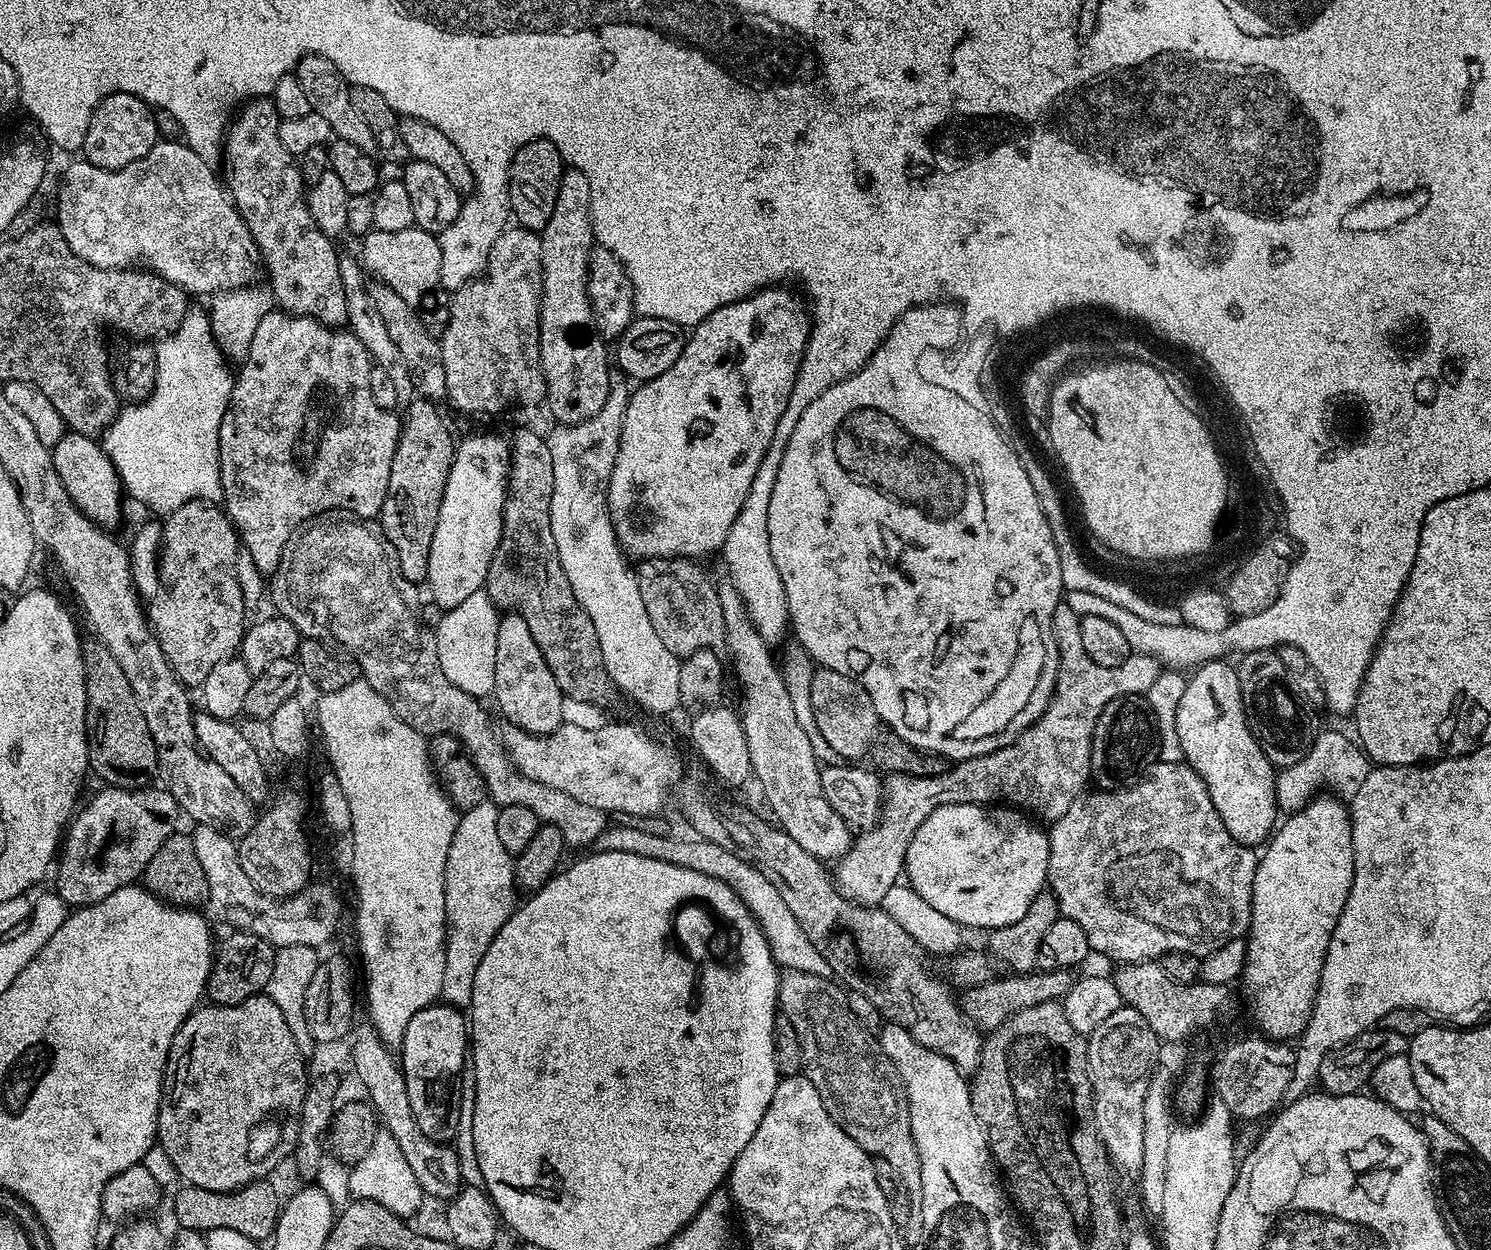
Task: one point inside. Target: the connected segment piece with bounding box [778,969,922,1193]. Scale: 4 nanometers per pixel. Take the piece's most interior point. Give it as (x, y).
(861, 1088)

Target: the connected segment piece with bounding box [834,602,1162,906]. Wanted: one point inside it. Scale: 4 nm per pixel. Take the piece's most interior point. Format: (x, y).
(1048, 766)

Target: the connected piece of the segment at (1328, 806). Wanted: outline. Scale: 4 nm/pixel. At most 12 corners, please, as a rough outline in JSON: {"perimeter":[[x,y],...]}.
{"perimeter":[[1345,801],[1283,817],[1254,874],[1242,985],[1299,1037],[1354,878]]}

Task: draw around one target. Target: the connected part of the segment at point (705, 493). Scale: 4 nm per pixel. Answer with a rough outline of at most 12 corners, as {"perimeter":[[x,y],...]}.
{"perimeter":[[761,288],[629,395],[625,557],[723,549],[810,331]]}

